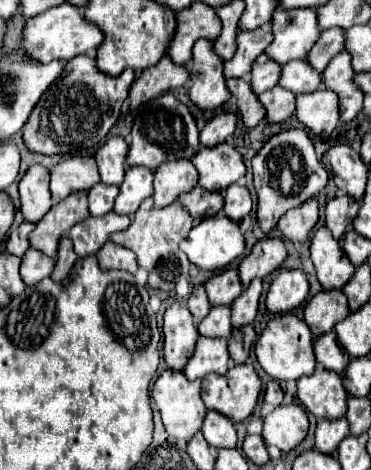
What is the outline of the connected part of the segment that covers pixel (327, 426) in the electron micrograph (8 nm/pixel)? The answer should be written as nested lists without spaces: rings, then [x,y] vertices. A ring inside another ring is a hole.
[[[337,418],[337,420],[319,420],[317,430],[315,430],[315,448],[327,454],[335,454],[335,446],[349,434],[347,430],[347,420]]]

